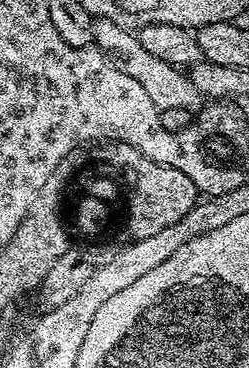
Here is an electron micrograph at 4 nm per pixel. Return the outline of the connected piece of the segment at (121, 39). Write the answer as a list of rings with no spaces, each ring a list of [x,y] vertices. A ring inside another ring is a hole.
[[[93,18],[92,43],[115,67],[122,69],[122,73],[126,73],[126,77],[130,77],[134,81],[138,81],[138,85],[142,85],[146,97],[150,97],[157,112],[166,109],[192,109],[201,102],[200,91],[194,89],[191,78],[181,68],[172,67],[166,61],[158,61],[158,57],[146,53],[146,49],[142,49],[140,38],[133,32],[131,35],[117,20]]]

